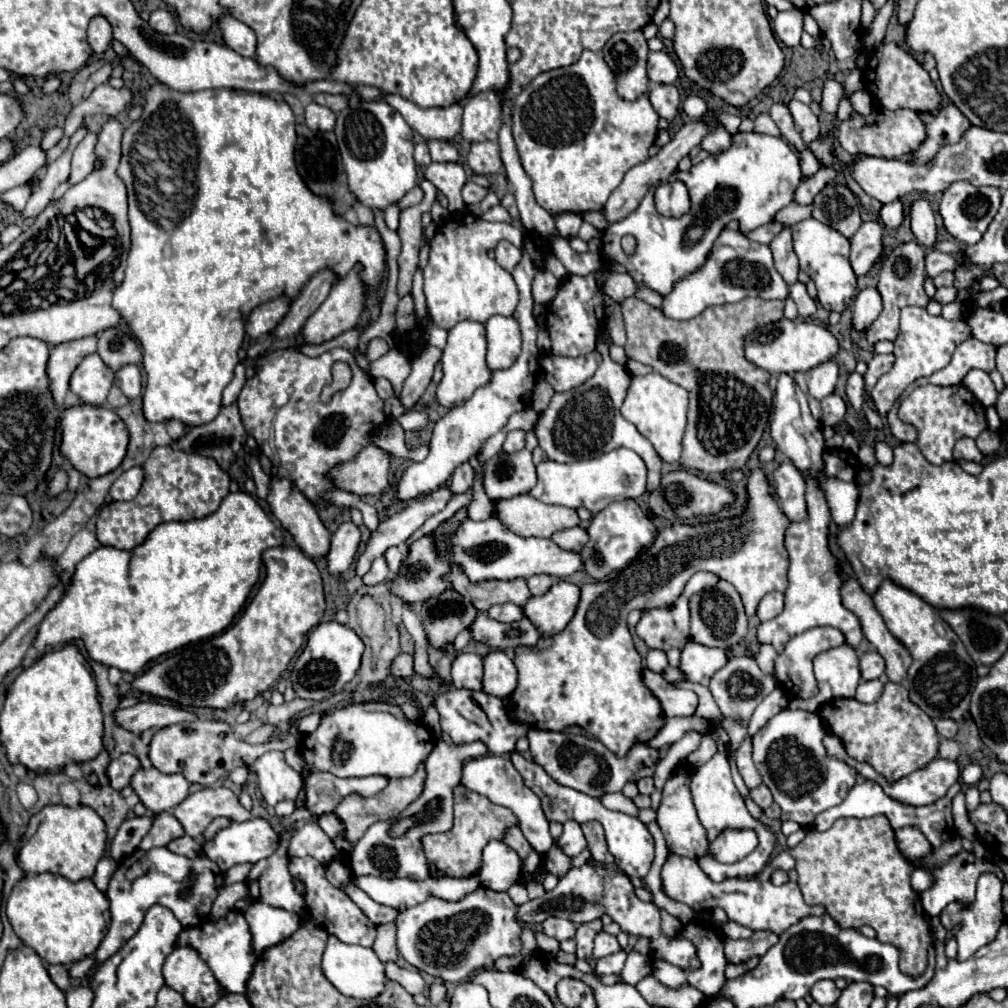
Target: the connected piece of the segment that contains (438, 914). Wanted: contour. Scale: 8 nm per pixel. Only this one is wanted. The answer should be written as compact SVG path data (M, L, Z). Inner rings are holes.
M478 888L458 902L430 896L422 904L402 910L396 918L398 952L412 966L444 982L462 982L480 970L490 968L502 956L522 952L522 924L516 916L518 906L506 892Z

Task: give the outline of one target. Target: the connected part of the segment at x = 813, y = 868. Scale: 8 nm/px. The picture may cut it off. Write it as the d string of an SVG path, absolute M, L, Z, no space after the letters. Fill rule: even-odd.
M886 816L840 818L826 832L810 830L798 846L788 848L788 854L796 860L798 886L804 894L804 900L810 906L814 906L814 902L820 902L822 906L826 906L828 914L836 920L840 928L858 928L864 924L872 926L880 942L900 948L900 968L904 974L918 976L924 972L926 950L928 946L934 944L934 934L930 928L930 916L924 912L919 894L912 889L910 883L911 873L919 865L917 862L906 860L900 854L896 846L894 830L888 824Z

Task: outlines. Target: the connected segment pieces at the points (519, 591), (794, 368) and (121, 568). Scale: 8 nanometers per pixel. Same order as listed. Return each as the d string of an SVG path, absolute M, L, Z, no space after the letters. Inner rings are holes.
M452 564L450 572L444 574L444 580L448 580L456 592L460 592L468 602L472 602L472 606L478 612L488 612L494 604L504 604L504 602L514 602L518 606L524 606L532 596L526 586L526 580L522 578L472 582L468 580L468 576L464 576L460 564Z
M804 318L796 320L778 320L764 324L756 330L752 330L744 338L744 354L746 360L756 364L758 368L764 368L770 374L794 374L794 372L806 372L826 360L830 360L838 352L838 340L820 324L806 322Z
M236 492L236 494L228 494L220 508L206 516L206 518L200 518L200 520L190 520L190 522L162 522L158 524L148 536L146 540L136 546L132 550L132 558L130 558L130 564L128 564L128 552L126 550L116 550L116 548L108 548L108 546L100 546L98 550L94 550L92 554L88 554L78 566L76 566L76 572L72 576L72 584L68 588L68 592L64 594L64 598L56 604L56 608L52 608L46 618L42 620L40 628L38 628L38 636L34 640L34 648L38 652L44 650L46 644L50 646L58 646L58 644L64 644L64 642L70 642L70 640L82 640L90 658L100 662L100 664L106 664L106 666L114 666L122 672L132 672L132 674L138 674L150 660L166 654L166 652L172 652L188 642L196 642L196 640L202 640L202 638L208 638L208 636L214 636L214 634L220 634L232 620L234 616L239 614L242 610L242 606L246 604L246 598L252 590L252 586L258 582L258 576L260 576L260 566L262 566L262 554L264 550L268 548L276 548L276 546L282 546L284 542L284 532L270 520L270 516L262 510L262 506L246 492Z

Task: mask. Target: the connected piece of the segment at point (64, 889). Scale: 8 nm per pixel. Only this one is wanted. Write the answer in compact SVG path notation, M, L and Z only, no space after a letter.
M44 872L24 876L14 884L6 902L6 916L16 936L50 964L72 964L92 956L104 940L110 924L110 908L104 892L92 880L70 882L60 874Z

